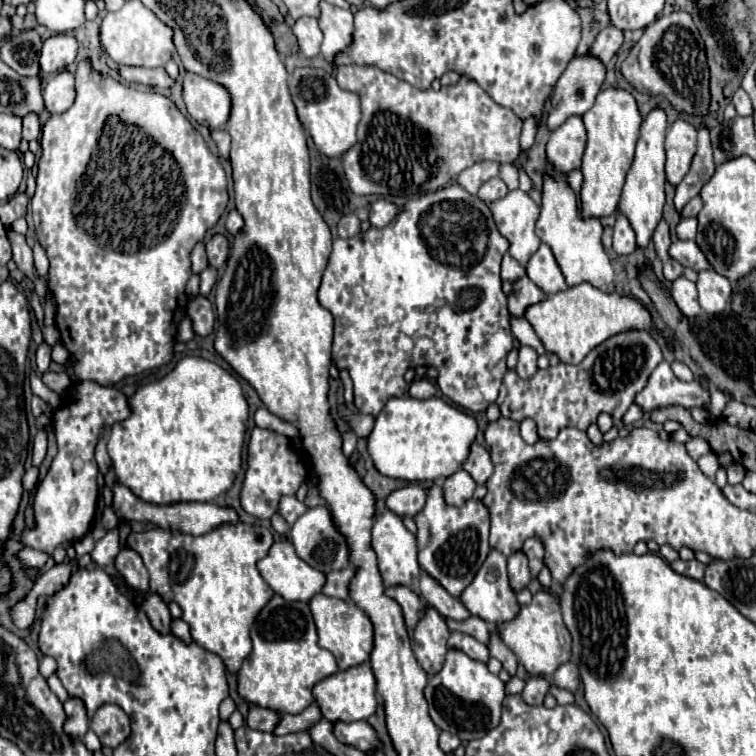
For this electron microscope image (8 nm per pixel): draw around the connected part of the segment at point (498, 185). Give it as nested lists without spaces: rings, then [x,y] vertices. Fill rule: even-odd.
[[[494,177],[494,179],[490,179],[490,181],[486,181],[482,187],[480,187],[480,191],[478,191],[478,197],[484,201],[484,203],[492,203],[492,201],[496,201],[496,199],[500,199],[500,197],[504,197],[508,193],[508,187],[504,185],[504,181],[500,179],[500,177]]]

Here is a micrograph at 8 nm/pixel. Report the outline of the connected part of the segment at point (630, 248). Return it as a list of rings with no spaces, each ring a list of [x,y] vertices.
[[[618,213],[614,225],[614,251],[618,255],[630,255],[636,251],[636,237],[632,233],[632,227],[628,225],[628,219],[622,213]]]

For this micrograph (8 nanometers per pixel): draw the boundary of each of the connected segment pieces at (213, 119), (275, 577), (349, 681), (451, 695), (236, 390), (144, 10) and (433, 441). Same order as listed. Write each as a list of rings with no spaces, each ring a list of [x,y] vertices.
[[[196,73],[184,75],[184,103],[192,119],[210,129],[226,125],[230,117],[230,93],[224,85]]]
[[[274,541],[268,555],[258,561],[258,571],[286,601],[310,601],[324,585],[324,573],[304,563],[290,541]]]
[[[362,663],[356,667],[350,667],[346,671],[338,671],[326,679],[322,679],[320,683],[316,683],[314,687],[314,699],[322,709],[322,715],[328,721],[364,721],[370,715],[374,715],[376,711],[376,679],[374,673],[370,669],[370,663]]]
[[[448,649],[446,663],[440,673],[428,679],[424,689],[430,705],[430,717],[436,727],[458,735],[462,741],[480,739],[500,723],[500,711],[504,701],[504,683],[498,675],[492,675],[486,663],[470,659],[460,649]]]
[[[184,357],[184,359],[178,361],[178,365],[164,379],[142,385],[136,391],[136,395],[130,397],[130,409],[132,409],[132,415],[126,421],[120,421],[120,423],[112,425],[112,429],[110,429],[108,455],[114,461],[114,471],[116,471],[118,481],[122,485],[126,485],[136,497],[140,497],[148,503],[156,503],[156,505],[174,505],[174,503],[180,503],[180,501],[186,501],[186,503],[214,501],[216,497],[220,497],[222,493],[226,493],[232,487],[236,475],[242,469],[242,447],[244,447],[244,435],[246,435],[246,429],[248,429],[248,403],[242,395],[242,387],[237,377],[230,375],[228,371],[224,371],[220,365],[216,365],[212,361],[206,361],[202,357]]]
[[[126,1],[122,9],[112,11],[102,21],[102,47],[118,65],[164,67],[174,55],[172,29],[162,23],[142,1]]]
[[[408,395],[392,397],[376,417],[374,429],[368,437],[368,453],[376,469],[386,477],[410,483],[438,481],[454,475],[462,467],[462,463],[468,459],[476,433],[476,419],[448,405],[440,397],[422,401]]]

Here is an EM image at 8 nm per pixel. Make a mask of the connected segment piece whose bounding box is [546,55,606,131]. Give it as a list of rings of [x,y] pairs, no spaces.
[[[590,55],[574,57],[558,79],[546,127],[552,131],[572,115],[584,115],[592,105],[606,77],[606,67]]]

